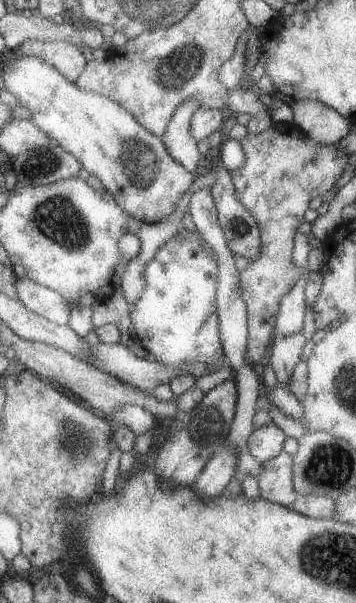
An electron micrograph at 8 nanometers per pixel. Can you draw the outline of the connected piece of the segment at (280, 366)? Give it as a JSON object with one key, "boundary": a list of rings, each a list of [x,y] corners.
{"boundary":[[[303,332],[289,336],[274,335],[267,363],[274,370],[278,384],[281,386],[286,386],[290,381],[296,364],[301,360],[302,348],[306,341]]]}

